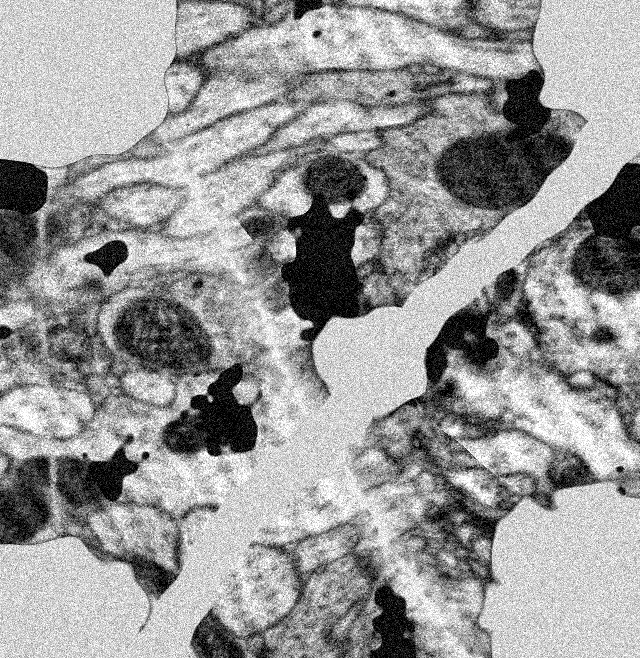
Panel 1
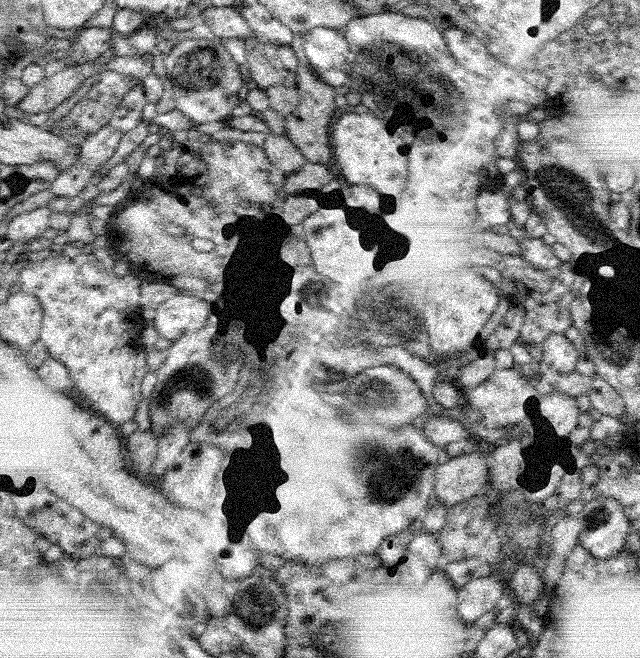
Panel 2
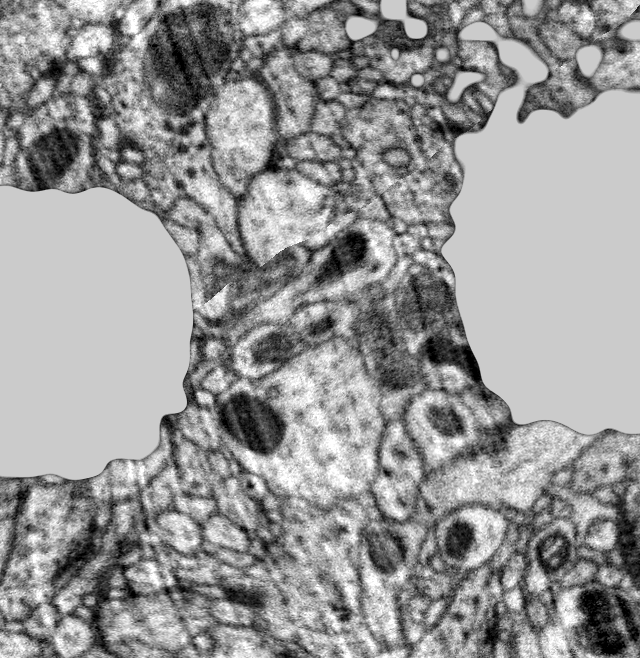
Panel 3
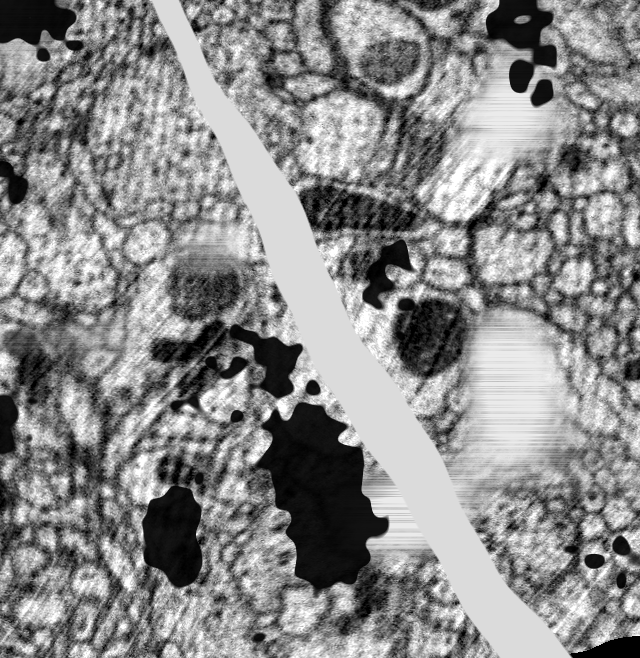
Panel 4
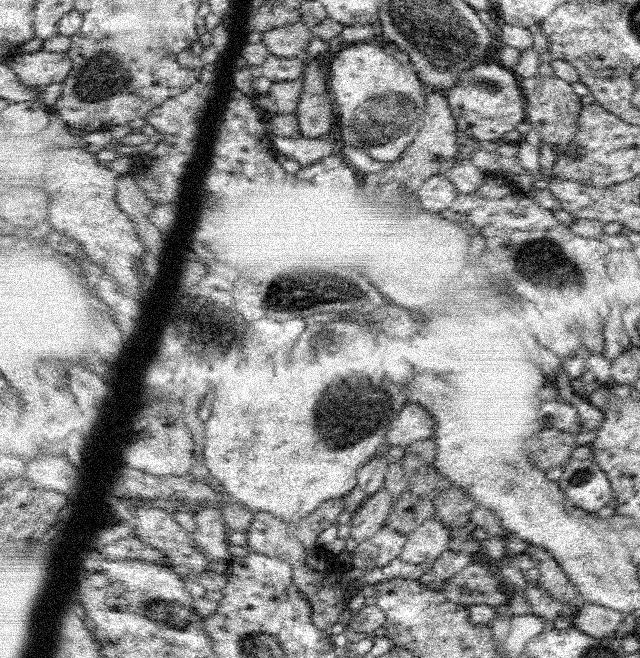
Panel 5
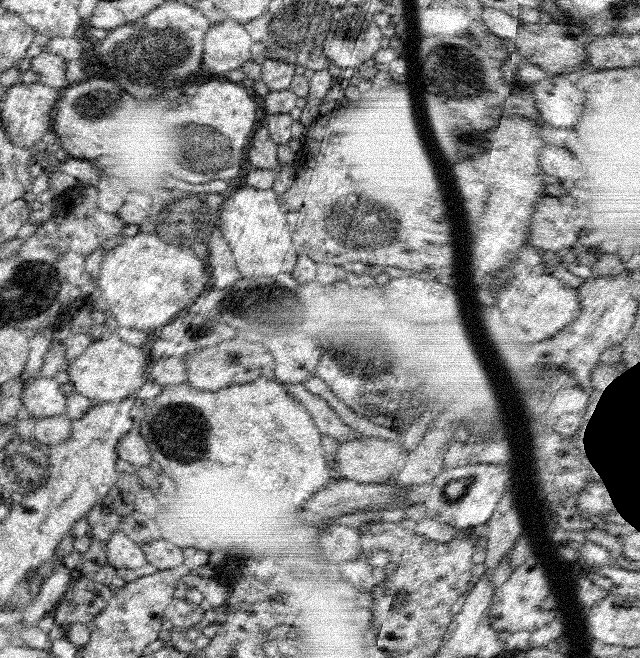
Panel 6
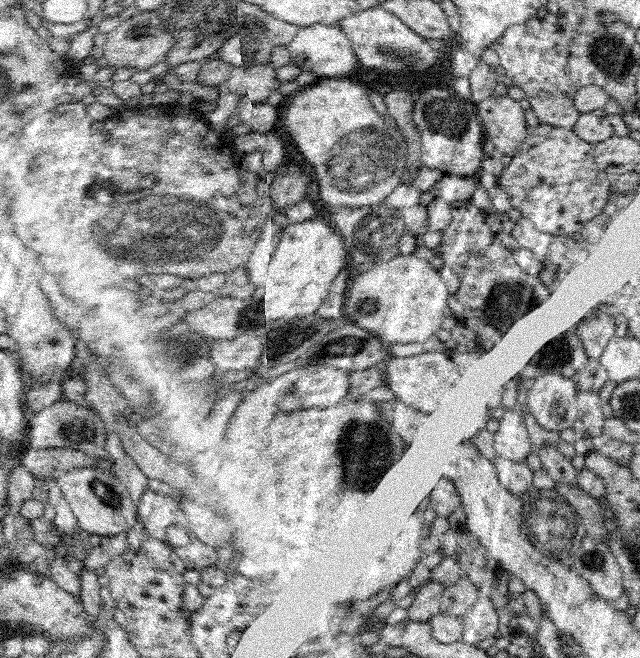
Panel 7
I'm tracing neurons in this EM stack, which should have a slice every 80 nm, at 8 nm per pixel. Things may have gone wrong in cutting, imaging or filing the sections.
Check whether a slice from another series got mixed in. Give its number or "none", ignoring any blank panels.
1

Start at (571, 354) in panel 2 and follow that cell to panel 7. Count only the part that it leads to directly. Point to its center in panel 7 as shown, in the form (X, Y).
(552, 404)

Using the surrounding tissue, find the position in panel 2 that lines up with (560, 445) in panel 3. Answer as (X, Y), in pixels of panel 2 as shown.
(97, 509)

